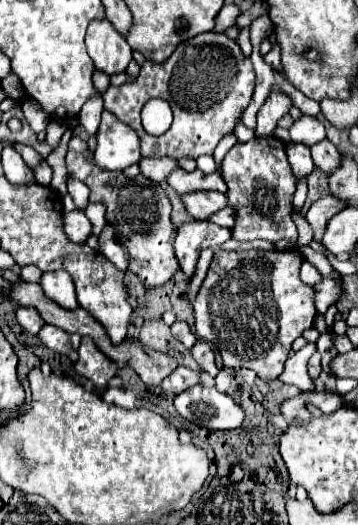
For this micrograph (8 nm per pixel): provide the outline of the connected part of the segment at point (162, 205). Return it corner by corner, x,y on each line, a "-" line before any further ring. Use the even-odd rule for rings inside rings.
73,137
69,141
67,169
71,177
83,181
91,189
89,195
91,203
99,201
107,205
107,221
115,225
119,233
119,241
125,245
129,253
129,269
141,277
143,285
159,287
169,279
173,279
173,273
179,269
173,253
175,231
169,219
171,203
163,193
161,185
149,181
143,175
129,179
121,171
107,171
97,167
93,163
93,153
89,151
87,143
81,137

